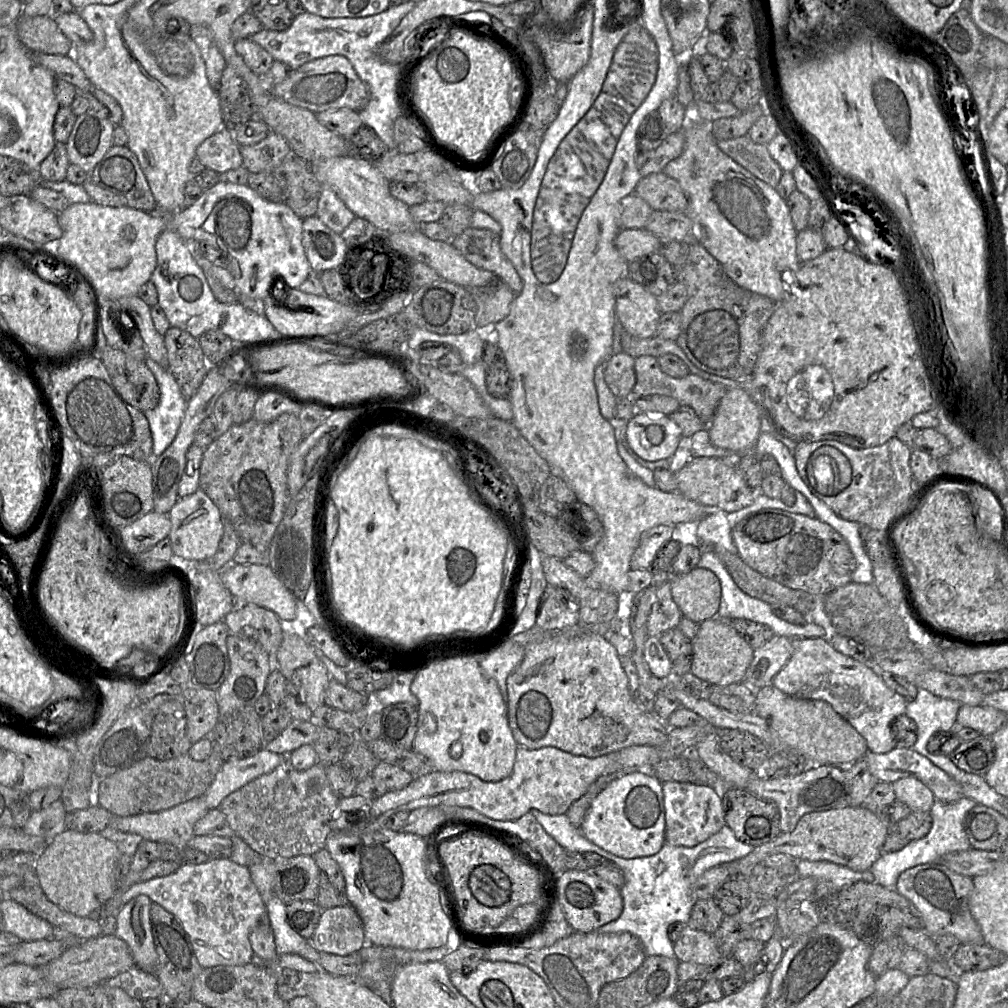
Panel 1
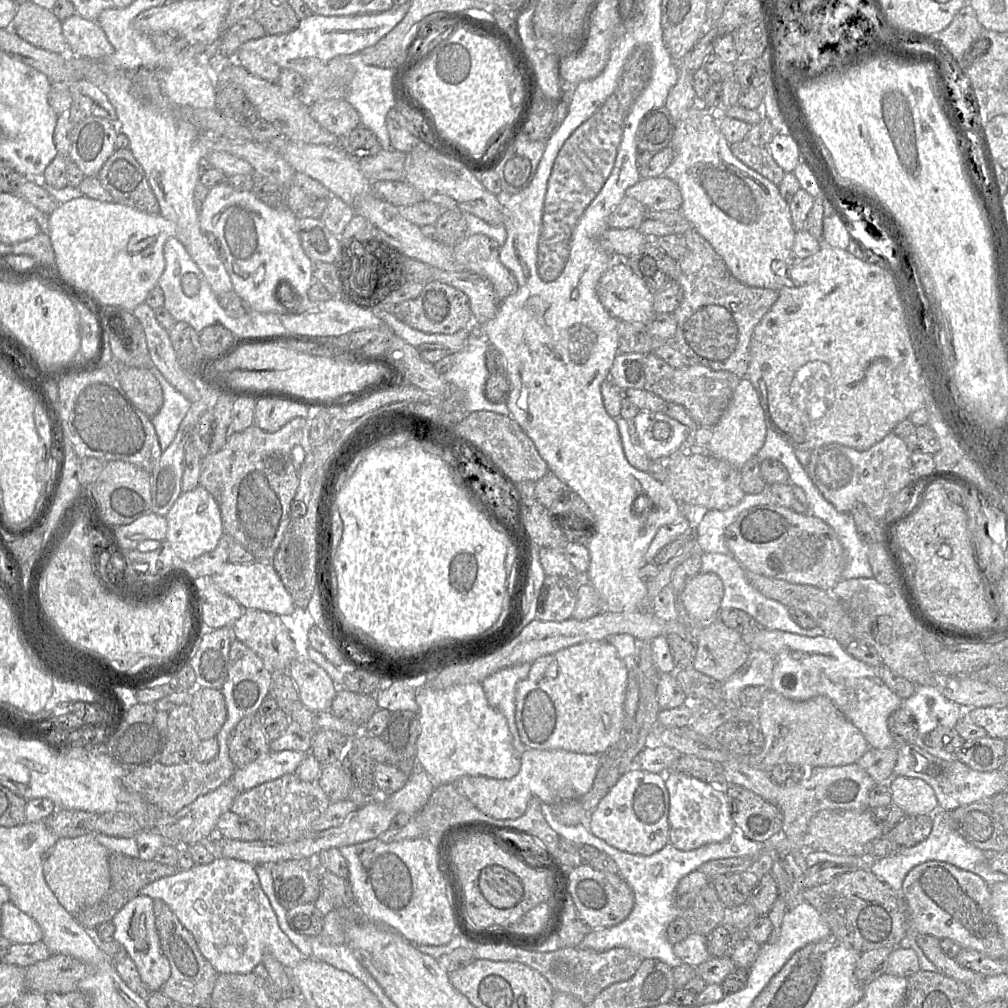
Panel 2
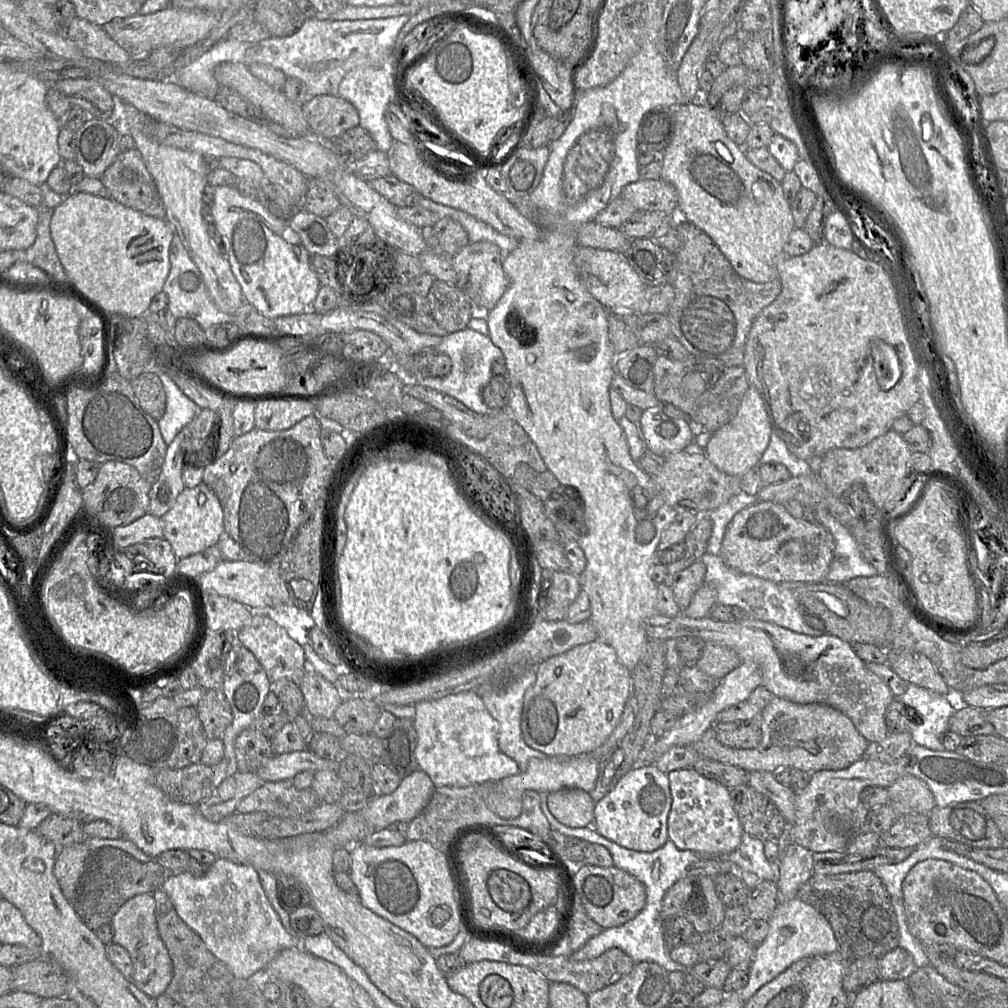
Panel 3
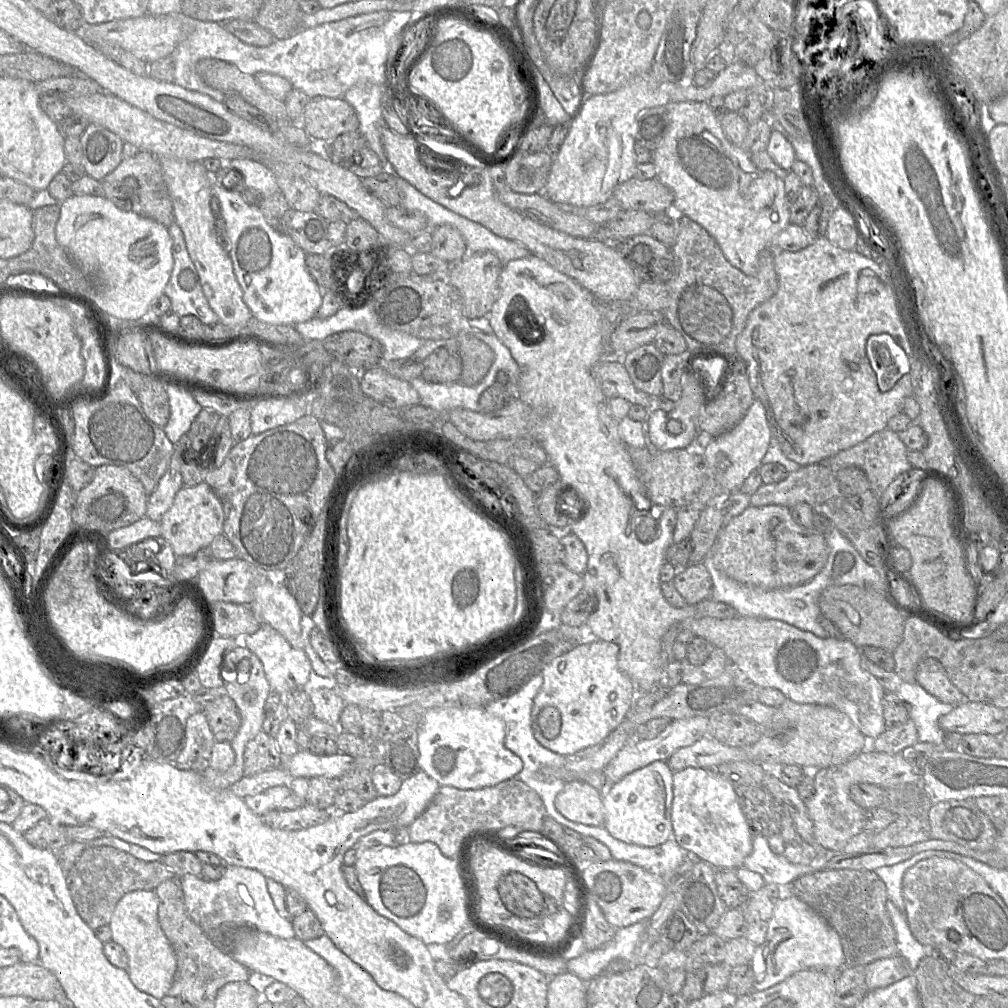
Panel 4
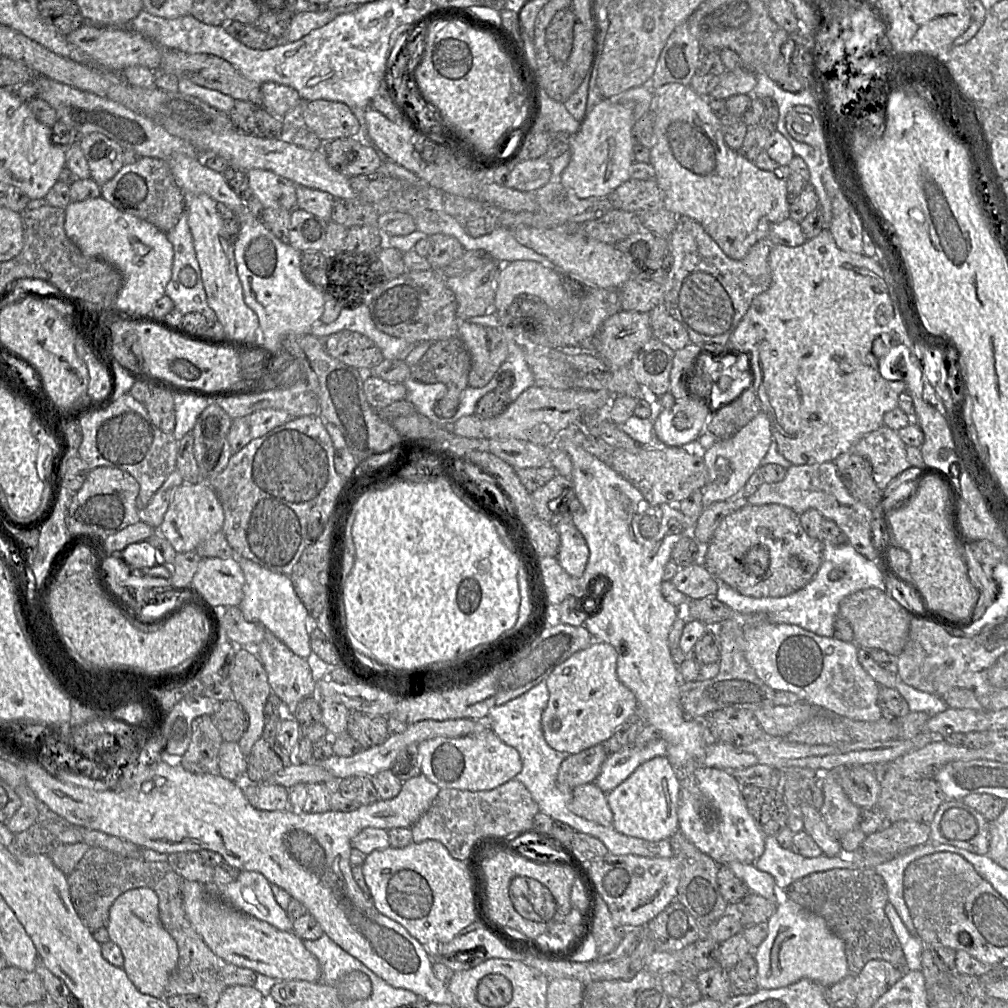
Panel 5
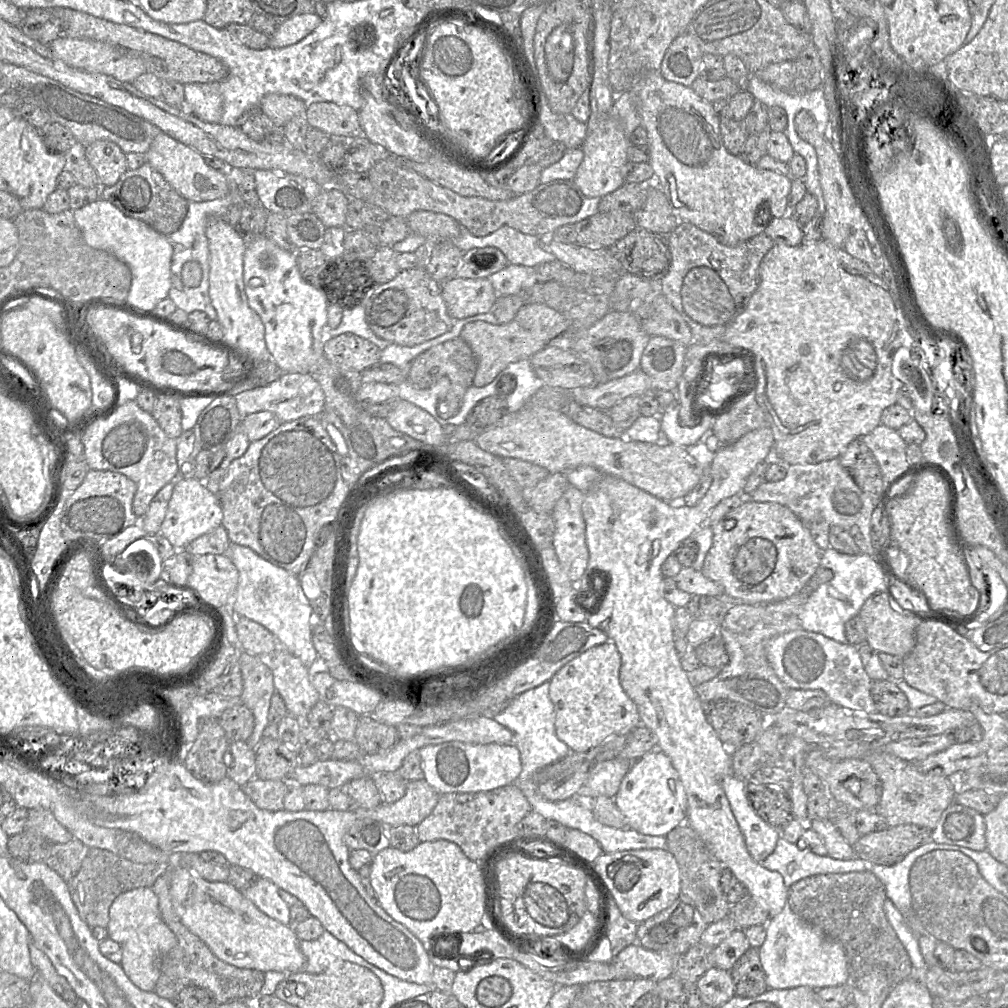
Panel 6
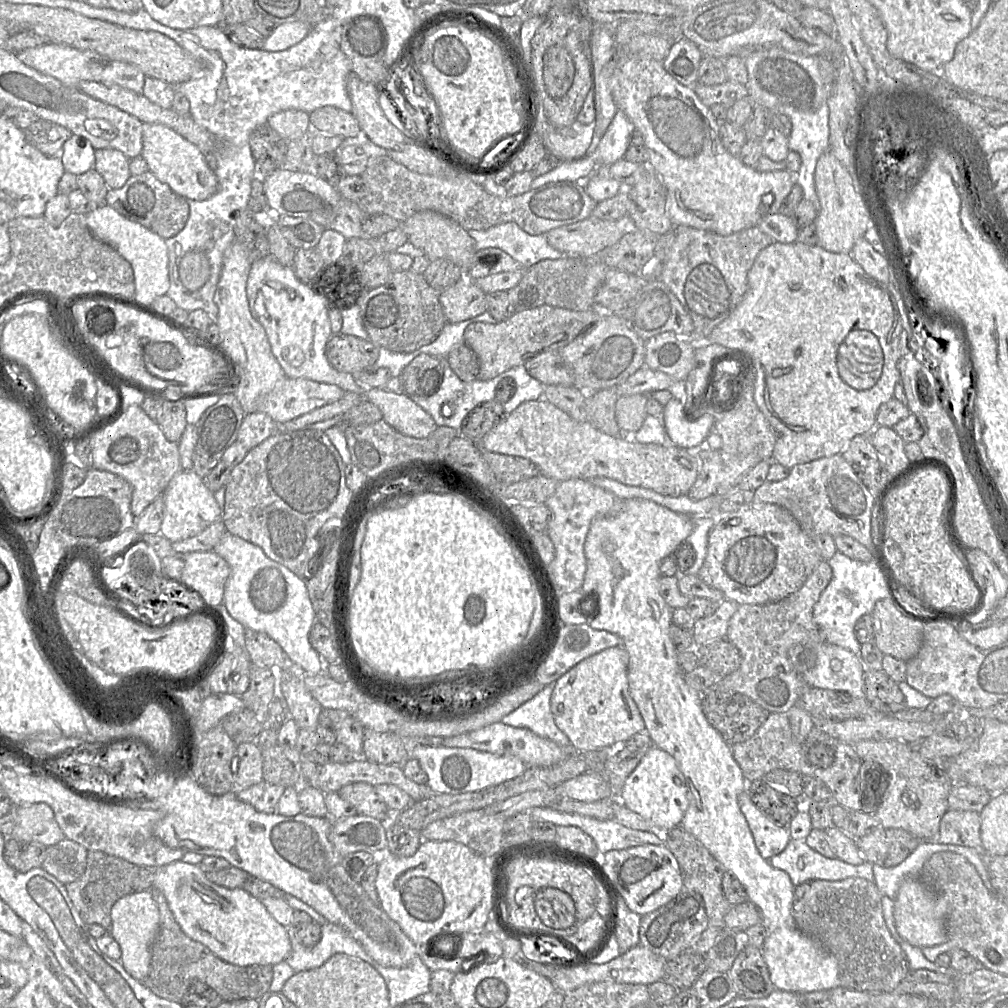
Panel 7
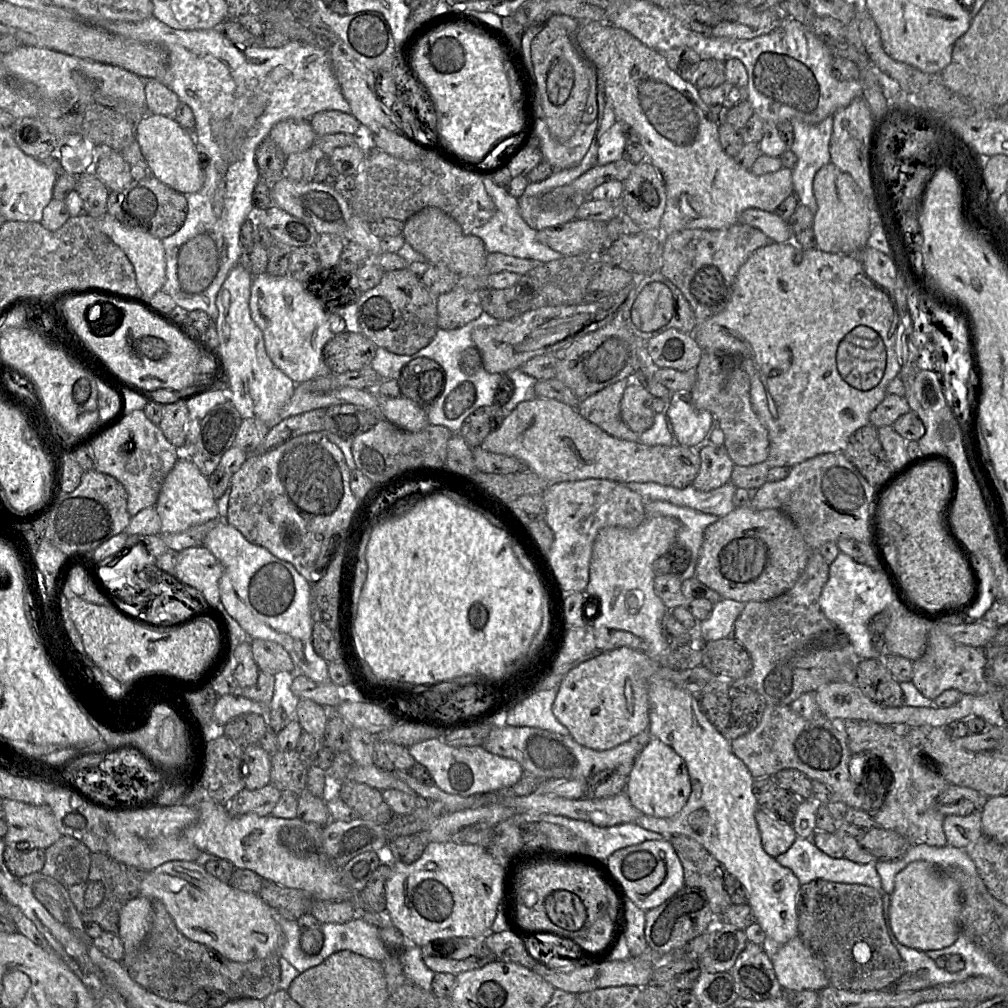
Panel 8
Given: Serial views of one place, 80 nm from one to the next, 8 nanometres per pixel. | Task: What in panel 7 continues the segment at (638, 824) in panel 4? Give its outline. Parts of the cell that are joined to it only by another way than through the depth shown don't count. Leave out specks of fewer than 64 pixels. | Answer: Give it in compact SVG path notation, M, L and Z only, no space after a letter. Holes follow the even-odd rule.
M652 746L626 779L618 799L660 831L668 832L680 826L684 818L689 806L688 785L675 759L662 749Z

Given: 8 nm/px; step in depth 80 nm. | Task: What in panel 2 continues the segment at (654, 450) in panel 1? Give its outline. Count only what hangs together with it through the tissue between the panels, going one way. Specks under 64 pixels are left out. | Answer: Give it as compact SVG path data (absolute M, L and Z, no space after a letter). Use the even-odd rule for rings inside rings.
M641 410L632 420L637 442L650 460L676 456L690 437L690 429L663 411Z

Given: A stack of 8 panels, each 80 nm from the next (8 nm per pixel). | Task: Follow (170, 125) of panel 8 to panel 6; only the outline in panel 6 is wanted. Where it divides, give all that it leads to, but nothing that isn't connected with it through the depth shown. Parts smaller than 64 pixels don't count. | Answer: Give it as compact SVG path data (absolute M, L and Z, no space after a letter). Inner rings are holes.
M164 132L154 138L145 160L188 202L212 201L226 196L230 191L225 171L208 166L202 154Z

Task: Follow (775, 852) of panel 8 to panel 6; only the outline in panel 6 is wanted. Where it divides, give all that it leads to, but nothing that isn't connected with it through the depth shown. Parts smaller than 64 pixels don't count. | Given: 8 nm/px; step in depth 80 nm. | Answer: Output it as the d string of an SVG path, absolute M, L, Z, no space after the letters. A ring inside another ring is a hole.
M736 775L725 776L722 788L745 839L751 857L762 863L774 850L781 833L759 817L746 797L746 781Z

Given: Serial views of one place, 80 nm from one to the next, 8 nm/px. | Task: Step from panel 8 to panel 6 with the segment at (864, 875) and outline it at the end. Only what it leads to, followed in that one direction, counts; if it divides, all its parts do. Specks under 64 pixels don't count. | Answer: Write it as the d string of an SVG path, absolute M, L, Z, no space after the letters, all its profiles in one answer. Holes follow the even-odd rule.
M780 837L775 850L761 865L768 870L779 872L789 888L795 882L813 875L869 871L874 863L859 857L839 860L828 855L820 856L810 850L801 850L796 843L790 843Z

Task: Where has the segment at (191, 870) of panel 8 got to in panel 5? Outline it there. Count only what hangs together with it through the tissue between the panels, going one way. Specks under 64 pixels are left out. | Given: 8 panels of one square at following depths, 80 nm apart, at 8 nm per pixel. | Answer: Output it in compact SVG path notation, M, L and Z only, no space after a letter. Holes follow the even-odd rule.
M184 881L183 907L194 930L225 961L279 980L321 981L318 960L293 931L280 931L267 922L232 908L211 893L210 884Z

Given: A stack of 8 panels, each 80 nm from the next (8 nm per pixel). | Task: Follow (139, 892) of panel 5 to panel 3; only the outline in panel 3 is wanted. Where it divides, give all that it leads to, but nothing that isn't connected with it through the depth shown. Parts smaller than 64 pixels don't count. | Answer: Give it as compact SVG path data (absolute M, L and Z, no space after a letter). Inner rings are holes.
M142 893L127 900L113 916L111 925L113 942L124 947L130 956L133 965L131 982L152 999L164 994L173 978L173 965L158 933L153 894Z

